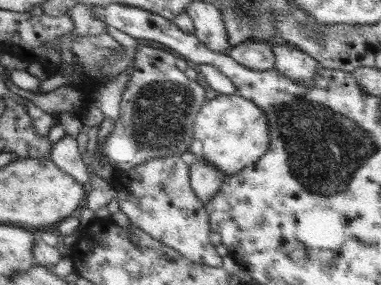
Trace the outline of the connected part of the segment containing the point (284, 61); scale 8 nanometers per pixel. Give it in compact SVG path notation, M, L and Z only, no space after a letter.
M281 44L272 48L276 55L276 69L289 78L296 79L296 82L314 84L314 78L320 66L318 60L307 55L299 48L289 48Z

